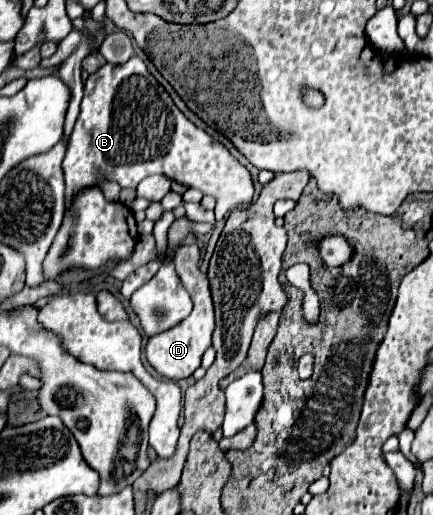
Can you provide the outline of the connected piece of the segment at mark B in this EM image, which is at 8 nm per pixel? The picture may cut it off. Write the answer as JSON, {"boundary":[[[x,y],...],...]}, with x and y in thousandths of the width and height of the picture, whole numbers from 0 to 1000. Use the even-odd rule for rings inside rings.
{"boundary":[[[305,109],[291,124],[240,124],[231,136],[203,148],[194,163],[189,214],[176,233],[176,249],[157,272],[157,291],[148,307],[148,342],[152,342],[152,396],[166,384],[171,369],[222,357],[231,346],[268,350],[282,365],[309,369],[323,350],[351,338],[374,338],[402,353],[453,365],[467,377],[499,384],[499,427],[513,427],[536,404],[573,400],[587,381],[587,353],[568,322],[559,322],[517,280],[499,276],[480,256],[443,241],[397,198],[393,183],[360,159],[342,140],[333,120],[319,109]]]}

